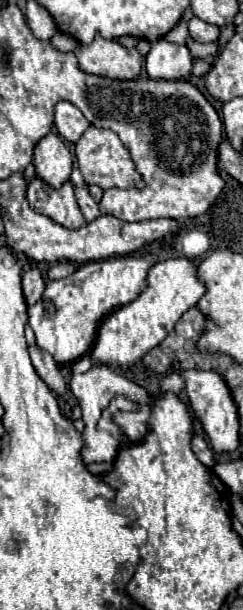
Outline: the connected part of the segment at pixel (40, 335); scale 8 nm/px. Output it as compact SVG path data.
M126 255L82 265L70 277L48 281L42 299L28 309L28 323L40 349L48 351L60 365L70 365L86 355L94 343L100 321L114 309L134 301L146 287L146 273L154 265L152 255Z

